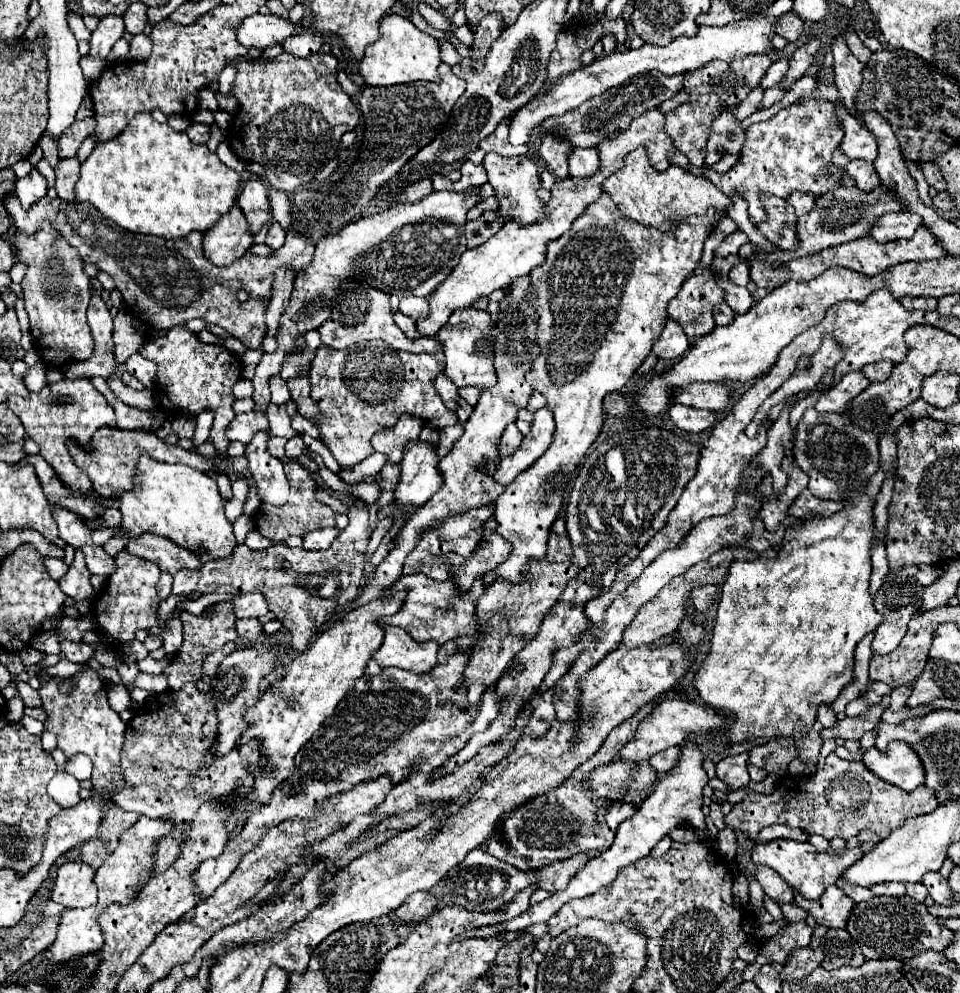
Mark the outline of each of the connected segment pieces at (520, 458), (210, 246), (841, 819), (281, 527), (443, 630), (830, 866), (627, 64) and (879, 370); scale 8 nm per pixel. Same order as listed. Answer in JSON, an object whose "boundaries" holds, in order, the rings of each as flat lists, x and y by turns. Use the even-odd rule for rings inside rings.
{"boundaries":[[[542,407,534,413,532,431,522,439,520,449,512,455,500,461,500,469,494,469,494,465,488,465,488,473,496,477,502,485,510,485,518,473,526,471,552,443,554,437,554,421,552,411,548,407]],[[236,205,220,217,208,231,204,231,204,255,216,267,230,265,240,259,252,245,252,233,248,233,248,223]],[[830,753,816,773,782,777,780,781,776,781,770,795,748,791,726,817,734,831,748,835,748,839,756,839,764,827,776,823,798,827,808,835,816,833,826,839,850,839,862,829,870,829,878,837,886,839,894,829,904,825,906,819,932,813,936,807,936,795,928,787,920,785,910,793,896,789,894,785,872,777,872,773,868,773,868,769,860,765,860,761,844,761,836,753]],[[288,461,284,465,284,471,288,475,290,481,290,501,288,505,282,507,274,507,274,505,260,505,260,509,252,515,256,529,272,541,284,541,290,535,300,535,304,537,306,533,314,531,314,529,322,529,322,527,334,527,334,511,326,505,322,505,316,495,314,495,314,485,316,481,312,479,310,471,306,471,300,463,296,461]],[[414,573,414,575,402,575,398,577,392,587,388,589,388,593,394,591,406,591,404,603,400,607,400,611,392,617,384,617,384,625,396,625,406,629,416,641,438,641,440,645,444,645,450,639,462,637,462,635,478,635,478,625,476,625,476,601,478,595,482,593,484,581,482,577,476,577,472,589,468,593,460,593,458,587,452,581,432,581,430,577,426,577,424,573]],[[772,839,766,845,756,845,752,851,754,865,772,867,776,873,780,873,780,877,784,877,784,881,792,889,798,889,808,899,820,897,830,885,834,885,838,881,838,877,844,873,844,869,854,865,860,857,862,857,860,847,858,849,842,849,838,853,832,853,832,851,818,853,812,849,812,845,808,841,800,843,800,841,792,841,792,839]],[[748,17,742,21,728,23,724,27,700,27,694,37,678,37,676,41,672,41,670,45,664,45,664,47,646,43,640,49,624,49,624,51,614,51,610,55,604,55,590,65,582,65,580,69,576,69,564,77,558,77,544,95,538,95,528,105,524,105,524,109,520,109,520,113,514,113,514,117,510,119,510,137,508,139,512,145,524,145,530,141,530,133,544,119,548,119,552,115,564,115,566,111,576,109,580,103,588,101,590,97,596,97,616,85,622,85,624,81,628,81,628,77,634,77,644,71,656,69,656,71,662,71,664,75,678,75,678,73,700,69,702,65,706,65,714,59,734,61,734,59,754,55,754,53,768,53,772,49,768,35,774,33,774,23,776,23,774,17]],[[876,363,876,365,864,367,862,371,868,375,870,381,884,381,892,373,892,369,894,369,894,363]]]}

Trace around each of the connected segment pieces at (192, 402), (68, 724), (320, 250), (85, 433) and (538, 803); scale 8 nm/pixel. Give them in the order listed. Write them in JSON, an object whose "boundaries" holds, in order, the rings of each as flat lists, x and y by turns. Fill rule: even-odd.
{"boundaries":[[[182,325,172,327,166,335,152,337,144,343,140,353,158,365,158,405,164,411,180,411,186,409,192,417,202,413,204,409,214,413,214,423,210,427,210,441,218,453,226,453,228,437,226,427,236,417,232,405,236,397,232,395,234,383,242,379,242,365,236,355,232,355,226,347,214,343,200,343,196,333,188,331]],[[86,669,86,671,78,673,74,691,68,695,58,693,56,677,50,679,46,685,42,685,38,691,40,691,42,703,44,703,42,709,48,715,44,727,48,731,56,733,58,747,64,751,66,757,84,753,92,759,92,763,94,763,94,777,90,779,92,787,98,793,108,793,106,799,110,799,114,793,118,793,124,787,124,777,120,771,118,755,120,755,120,749,124,743,126,723,118,717,116,711,110,709,106,689,104,689,104,683,100,681,98,673,94,669]],[[470,187,462,193,456,191,432,191,424,199,416,203,402,203,390,207,384,213,368,215,352,225,346,225,336,235,328,235,316,243,314,251,314,267,310,267,308,281,296,281,288,307,280,317,280,325,276,331,278,349,276,353,264,353,254,383,254,411,266,411,270,403,268,381,282,371,284,355,292,351,296,337,300,333,318,329,328,317,328,303,334,299,338,291,338,281,344,277,364,277,368,283,384,289,396,297,428,297,458,265,462,253,466,251,464,225,468,211,478,205,480,195,478,187]],[[62,379,58,383,46,385,40,393,30,393,30,399,8,399,10,409,16,413,16,417,22,421,26,429,26,437,30,437,38,447,40,455,50,463,50,467,56,471,60,481,74,493,86,493,92,495,92,483,88,481,88,475,76,467,72,461,66,441,76,441,84,449,92,449,92,435,100,427,116,427,116,415,112,405,106,401,104,395,96,391,96,387,90,383,90,379]],[[656,697,654,701,650,701,648,705,644,705,642,709,638,709,628,721,620,723,606,739,604,745,588,759,584,761,578,769,572,771,572,775,568,779,564,779,564,783,554,789,552,793,544,793,538,795,530,801,526,801,524,805,520,805,518,809,514,809,502,827,502,833,494,835,488,841,486,851,492,853,494,857,508,861,510,865,518,867,518,869,542,869,546,865,550,865,552,861,564,861,564,859,572,859,574,855,598,855,602,851,606,851,616,835,616,829,622,821,626,821,628,817,632,817,636,813,636,807,632,803,626,801,610,801,610,799,594,799,592,793,588,793,588,789,584,787,584,781,590,777,590,773,598,767,598,765,608,765,616,759,618,751,622,749,622,745,626,745,628,741,632,741,636,737,638,731,638,723,648,717,652,713,652,709,658,705],[606,807,604,813,604,825,598,823,598,811]]]}

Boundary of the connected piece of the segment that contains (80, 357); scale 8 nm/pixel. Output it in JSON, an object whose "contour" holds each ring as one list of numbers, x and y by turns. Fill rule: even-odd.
{"contour":[[44,221,34,235,16,229,14,249,18,261,28,265,22,279,22,293,30,317,30,331,34,349,42,357,46,369,62,367,70,361,86,361,92,355,94,341,86,323,86,309,92,295,92,279,84,273,84,261,78,251,68,245,56,229]]}

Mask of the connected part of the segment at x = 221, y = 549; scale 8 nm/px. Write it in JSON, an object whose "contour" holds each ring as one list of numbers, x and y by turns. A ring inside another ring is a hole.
{"contour":[[142,455,138,461,136,487,122,493,116,499,116,505,122,511,124,531,134,539,142,533,154,533,192,553,208,553,214,559,230,557,236,547,232,523,224,515,216,481,192,467,158,463,148,455]]}

